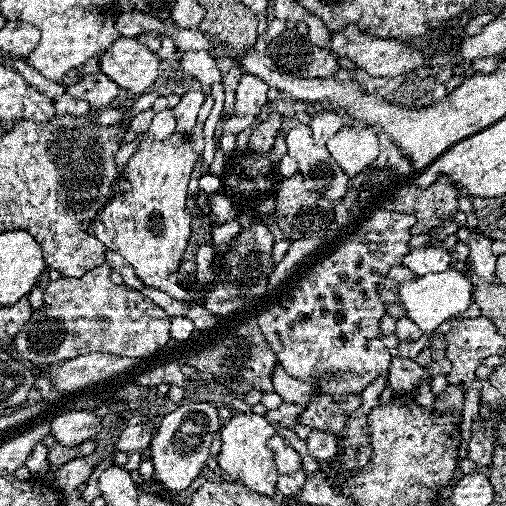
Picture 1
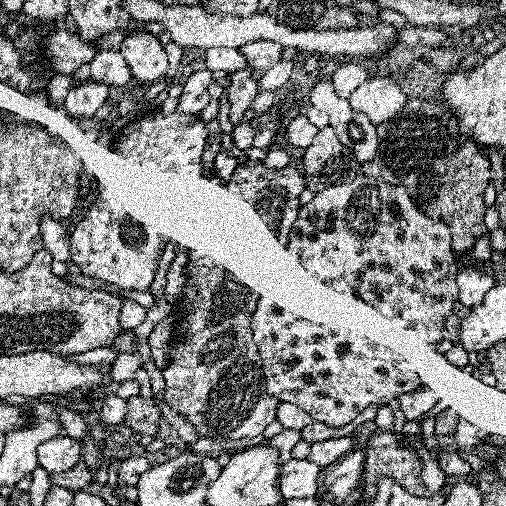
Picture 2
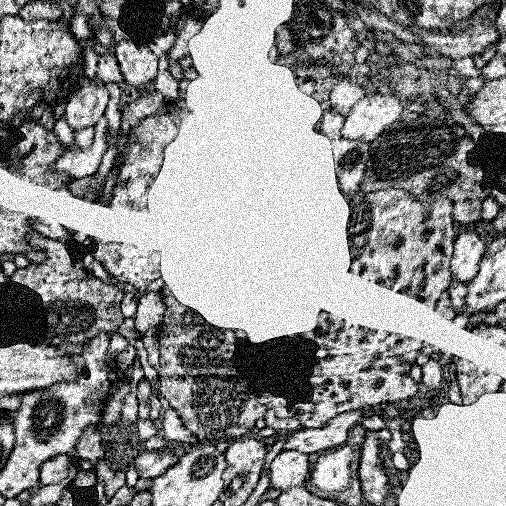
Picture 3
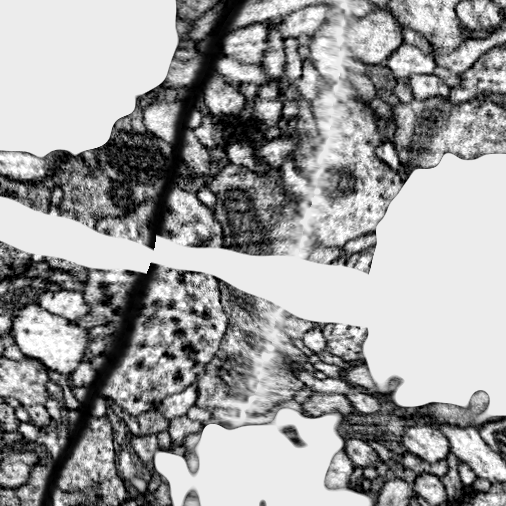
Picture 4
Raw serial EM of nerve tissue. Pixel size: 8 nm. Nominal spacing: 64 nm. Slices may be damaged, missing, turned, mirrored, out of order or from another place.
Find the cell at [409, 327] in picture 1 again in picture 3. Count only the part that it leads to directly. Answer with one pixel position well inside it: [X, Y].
[432, 372]

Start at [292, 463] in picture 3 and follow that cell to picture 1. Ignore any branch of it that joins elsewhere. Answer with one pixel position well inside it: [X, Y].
[286, 457]

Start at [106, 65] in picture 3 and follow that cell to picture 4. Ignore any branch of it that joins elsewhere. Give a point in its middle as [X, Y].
[409, 61]

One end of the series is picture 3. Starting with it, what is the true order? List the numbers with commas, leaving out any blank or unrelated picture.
3, 2, 4, 1

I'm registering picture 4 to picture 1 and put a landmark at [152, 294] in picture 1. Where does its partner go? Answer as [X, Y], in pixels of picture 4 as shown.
[363, 241]

